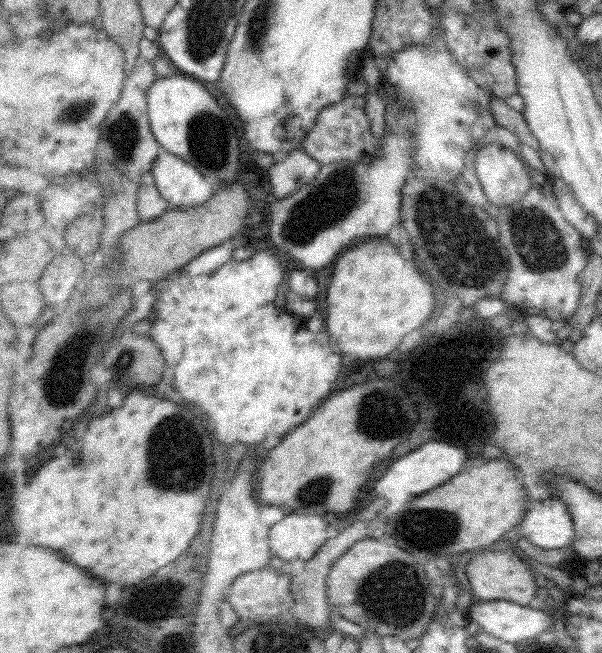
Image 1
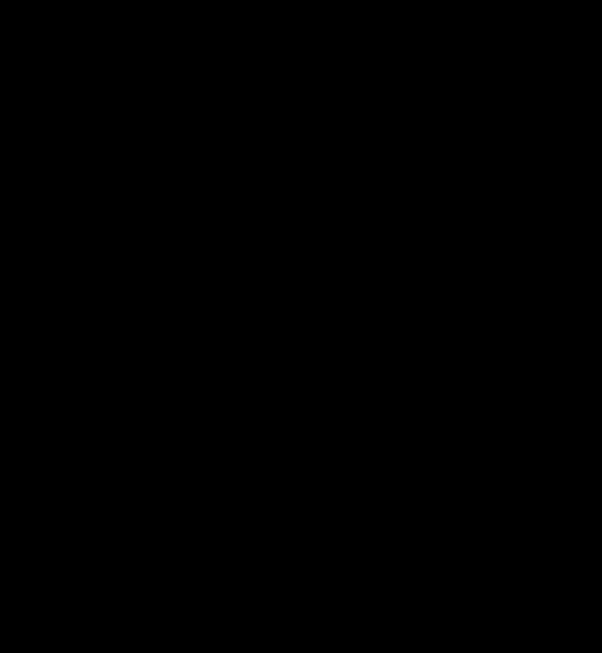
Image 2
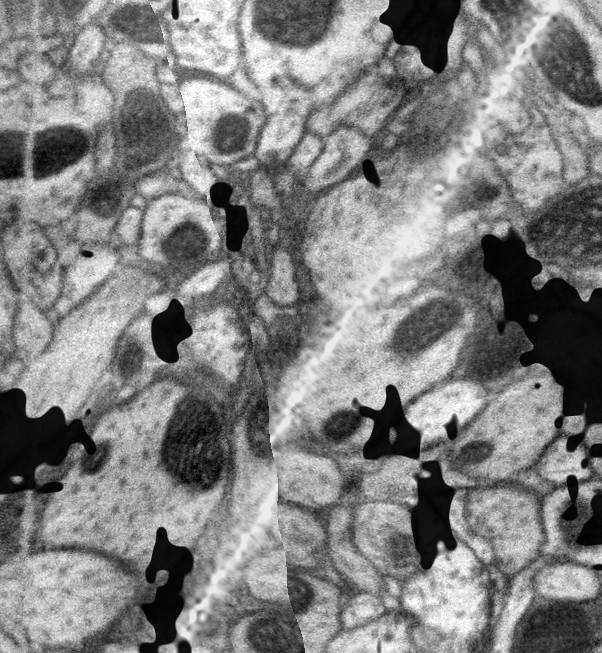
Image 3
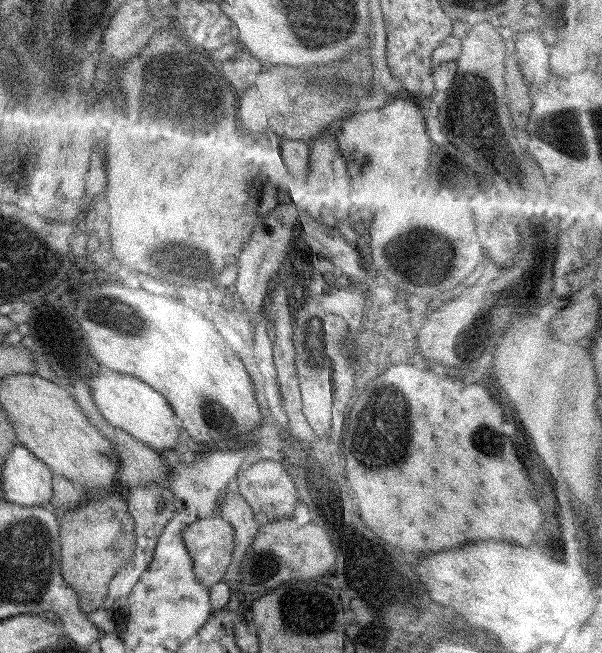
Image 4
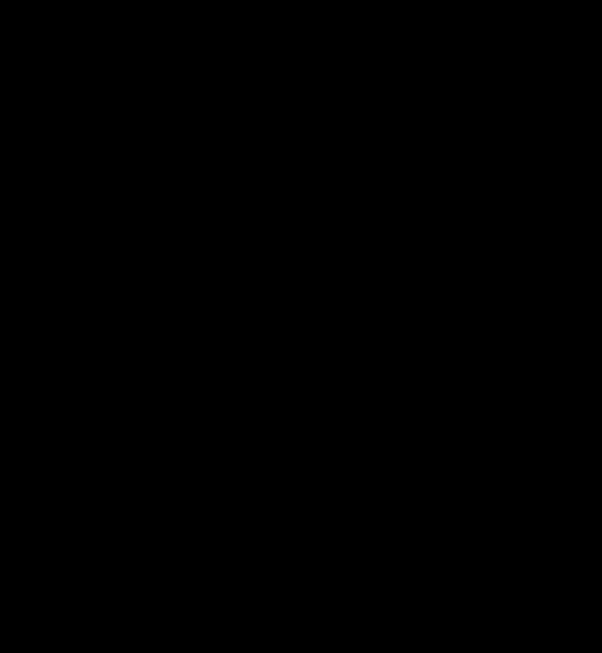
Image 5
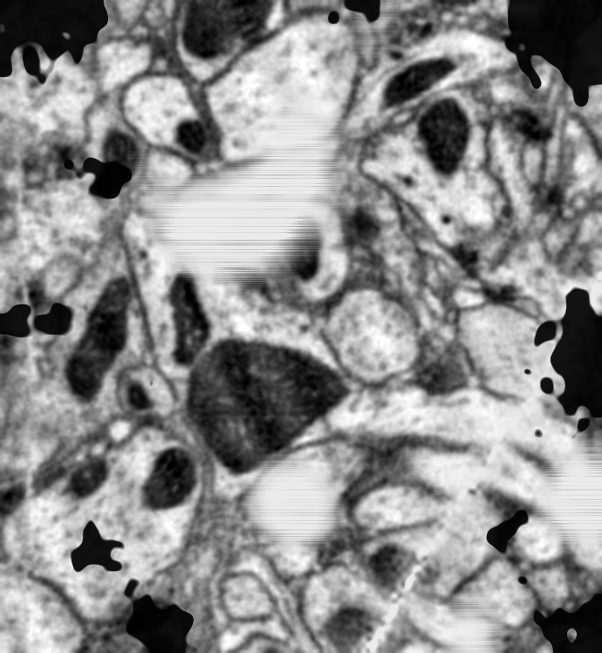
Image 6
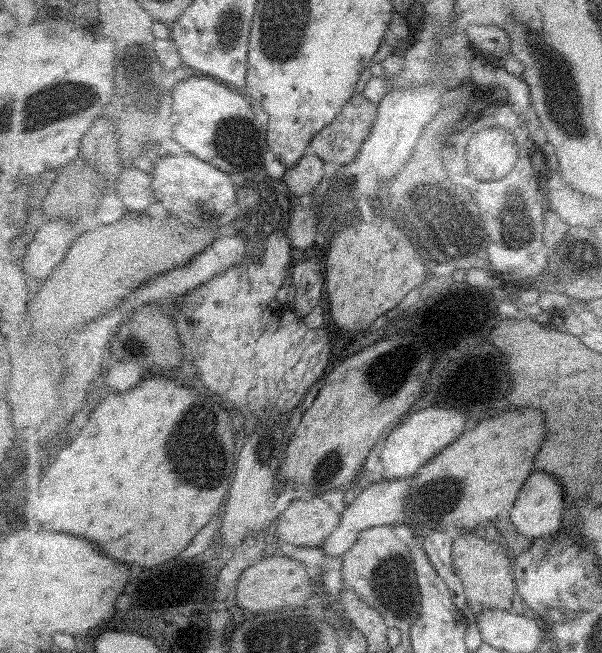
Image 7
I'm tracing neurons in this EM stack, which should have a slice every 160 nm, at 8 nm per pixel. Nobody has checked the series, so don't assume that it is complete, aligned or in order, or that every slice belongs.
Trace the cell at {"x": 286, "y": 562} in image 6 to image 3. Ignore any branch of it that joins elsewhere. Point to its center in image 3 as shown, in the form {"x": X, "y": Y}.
{"x": 310, "y": 480}

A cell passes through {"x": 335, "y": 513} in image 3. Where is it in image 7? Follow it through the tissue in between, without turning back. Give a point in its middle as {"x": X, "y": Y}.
{"x": 365, "y": 620}

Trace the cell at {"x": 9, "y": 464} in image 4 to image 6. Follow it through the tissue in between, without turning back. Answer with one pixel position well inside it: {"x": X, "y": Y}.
{"x": 533, "y": 542}

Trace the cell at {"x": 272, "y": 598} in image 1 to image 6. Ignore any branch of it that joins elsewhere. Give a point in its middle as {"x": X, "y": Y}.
{"x": 244, "y": 597}

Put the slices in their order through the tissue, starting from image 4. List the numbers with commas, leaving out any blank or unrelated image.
4, 3, 7, 1, 6

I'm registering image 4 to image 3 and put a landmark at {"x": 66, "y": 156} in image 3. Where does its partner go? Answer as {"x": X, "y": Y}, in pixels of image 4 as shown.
{"x": 553, "y": 143}

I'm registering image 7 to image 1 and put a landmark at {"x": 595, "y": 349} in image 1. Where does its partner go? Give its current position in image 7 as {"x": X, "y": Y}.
{"x": 576, "y": 318}

